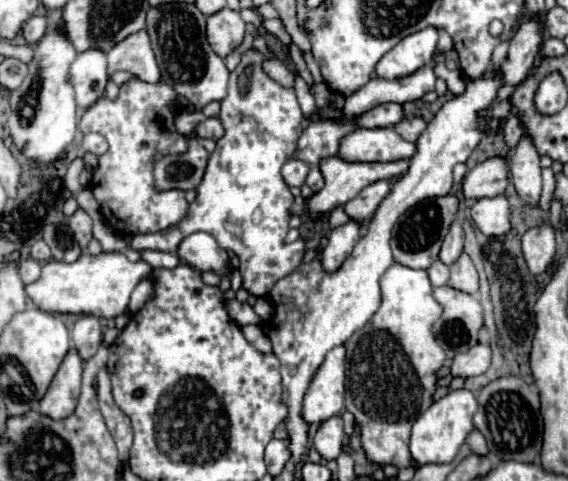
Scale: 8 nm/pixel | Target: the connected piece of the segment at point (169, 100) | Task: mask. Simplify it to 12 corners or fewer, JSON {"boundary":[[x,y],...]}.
{"boundary":[[133,76],[81,118],[109,150],[89,186],[123,236],[165,230],[185,192],[151,166],[183,154],[179,94]]}

